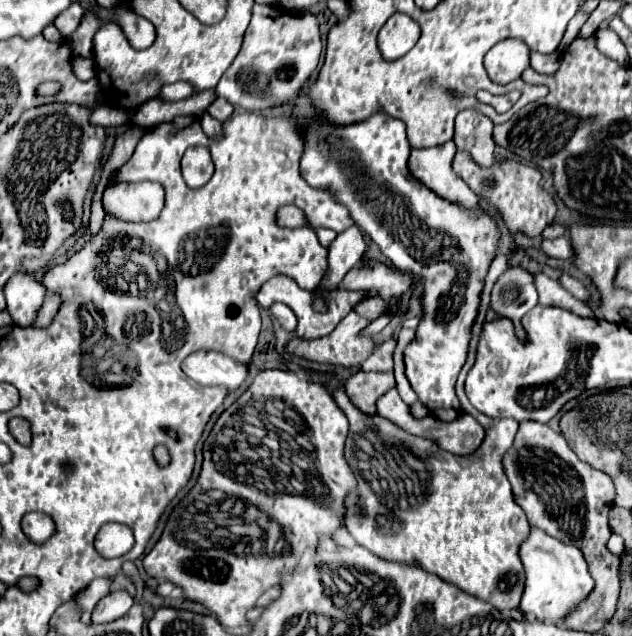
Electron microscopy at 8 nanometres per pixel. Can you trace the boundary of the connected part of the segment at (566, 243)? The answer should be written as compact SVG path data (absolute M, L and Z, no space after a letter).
M558 237L552 241L544 239L542 251L550 257L556 257L556 259L574 259L574 247L572 247L570 237Z

